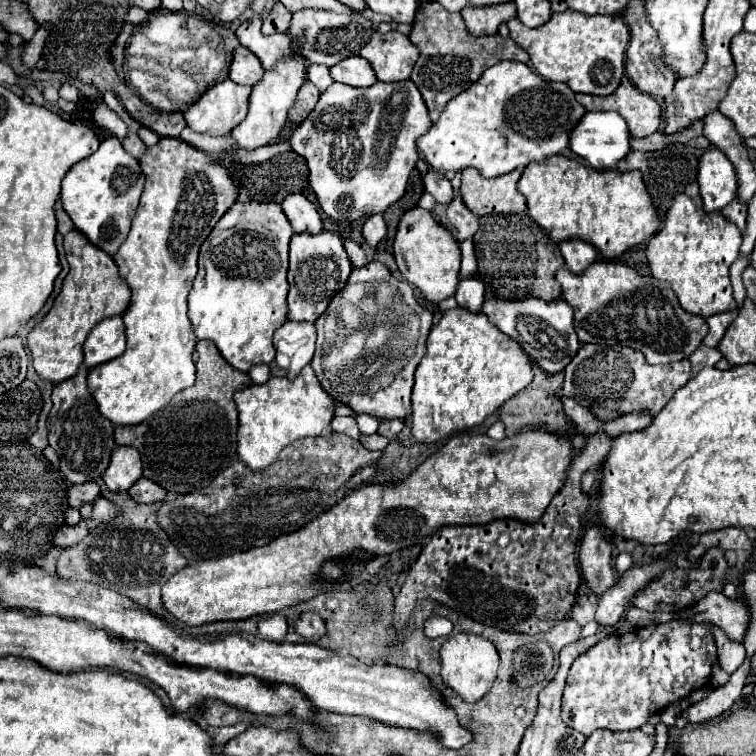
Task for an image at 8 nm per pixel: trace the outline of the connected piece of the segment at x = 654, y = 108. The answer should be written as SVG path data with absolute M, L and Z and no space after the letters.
M626 76L622 78L620 88L610 96L576 94L576 98L586 110L594 110L594 112L614 110L622 114L634 138L644 138L660 130L660 118L662 118L660 102L636 90L636 86Z

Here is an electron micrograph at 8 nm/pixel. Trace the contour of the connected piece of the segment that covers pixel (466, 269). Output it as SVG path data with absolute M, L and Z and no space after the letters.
M464 240L460 244L462 250L462 270L460 270L460 278L474 278L476 274L476 254L474 254L474 244L472 240Z

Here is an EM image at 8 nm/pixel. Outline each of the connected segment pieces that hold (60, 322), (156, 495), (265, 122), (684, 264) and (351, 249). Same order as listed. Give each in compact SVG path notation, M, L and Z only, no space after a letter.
M72 230L64 236L66 260L70 272L64 278L64 286L44 320L28 334L28 348L32 352L32 364L44 382L58 384L72 378L84 360L82 344L90 330L102 320L122 314L130 302L130 288L118 276L116 262L104 250L92 246L84 234Z
M140 478L128 492L138 504L154 504L166 498L166 490L162 490L156 482L150 482L146 478Z
M298 54L278 62L272 70L264 72L262 82L252 88L248 116L234 128L234 132L228 134L238 144L238 148L252 152L256 148L268 146L270 142L274 142L274 138L280 136L280 132L286 124L286 114L288 114L290 106L294 104L294 98L296 98L300 86L304 84L304 72L306 72L306 60Z
M678 194L678 198L674 198L674 204L666 214L662 228L650 238L646 258L652 276L672 286L680 306L686 312L708 318L720 312L738 310L738 304L732 298L728 270L740 254L740 244L742 232L736 224L728 222L720 212L712 216L704 214L702 206L696 204L696 200L692 200L686 194Z
M346 240L346 242L344 242L344 248L346 248L346 252L348 252L348 258L350 258L352 266L364 266L364 264L368 262L364 250L362 250L354 240Z

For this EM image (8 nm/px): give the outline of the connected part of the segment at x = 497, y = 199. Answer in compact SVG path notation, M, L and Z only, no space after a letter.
M464 168L460 194L466 208L476 216L524 212L527 209L526 198L516 190L520 174L520 170L514 170L488 180L478 170Z

